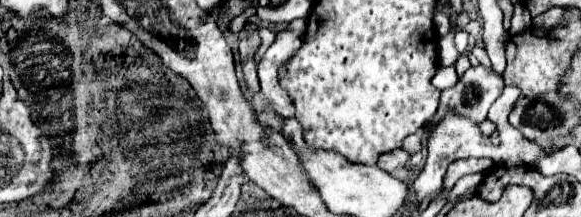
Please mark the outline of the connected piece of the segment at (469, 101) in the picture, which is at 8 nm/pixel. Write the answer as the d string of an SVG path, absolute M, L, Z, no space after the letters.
M479 65L479 67L469 67L469 69L459 77L459 81L457 81L451 89L441 91L441 103L439 103L437 113L433 115L433 119L431 119L429 123L423 125L425 133L431 135L433 129L439 125L439 121L445 119L447 113L453 113L453 115L459 115L459 117L467 117L467 119L471 119L473 123L485 121L489 107L491 107L493 101L503 93L503 85L505 85L505 83L503 83L501 75L497 75L493 69L485 69L483 65Z

